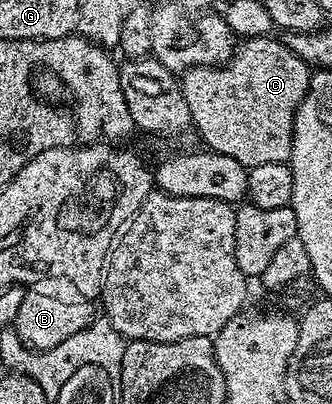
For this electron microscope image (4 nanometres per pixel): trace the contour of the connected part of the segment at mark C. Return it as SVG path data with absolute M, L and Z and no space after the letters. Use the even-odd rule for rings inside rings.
M264 35L240 40L236 44L235 54L227 60L226 65L193 67L181 77L185 103L189 103L191 125L207 144L204 146L210 152L237 159L237 163L248 170L261 167L261 163L290 162L295 112L311 86L312 66L302 61L282 40L274 41L273 38Z

